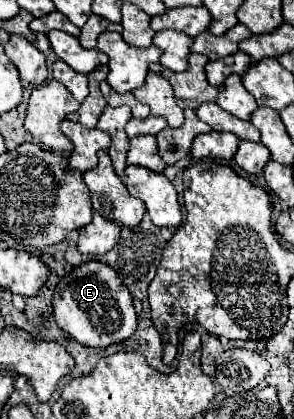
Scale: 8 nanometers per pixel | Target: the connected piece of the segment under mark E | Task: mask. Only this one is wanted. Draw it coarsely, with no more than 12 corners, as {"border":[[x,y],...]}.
{"border":[[93,260],[63,284],[57,326],[83,346],[133,336],[133,298]]}

